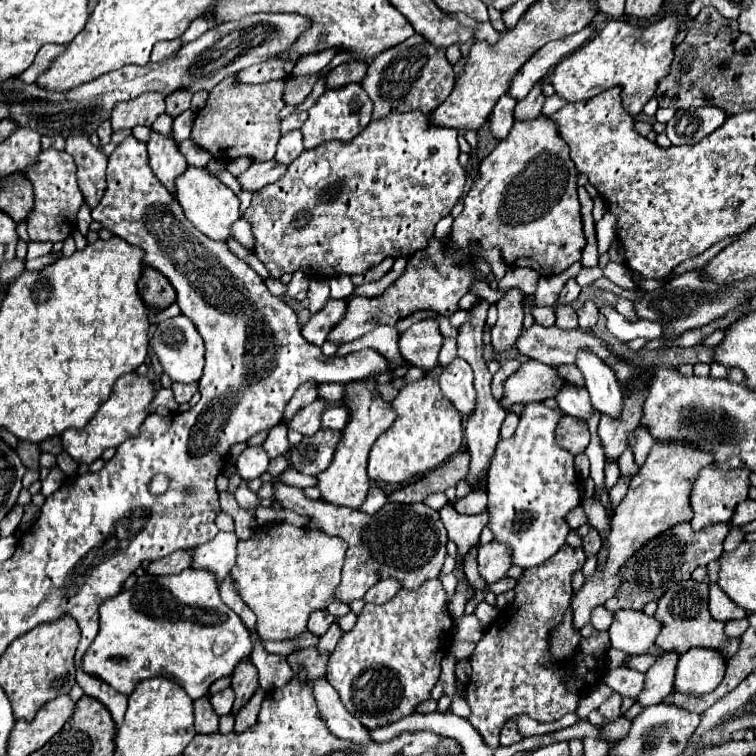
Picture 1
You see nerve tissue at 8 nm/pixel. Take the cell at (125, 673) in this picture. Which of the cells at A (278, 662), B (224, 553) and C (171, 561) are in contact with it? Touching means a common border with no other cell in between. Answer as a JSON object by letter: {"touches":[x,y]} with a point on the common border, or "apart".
{"A":{"touches":[251,643]},"B":{"touches":[207,570]},"C":{"touches":[168,574]}}

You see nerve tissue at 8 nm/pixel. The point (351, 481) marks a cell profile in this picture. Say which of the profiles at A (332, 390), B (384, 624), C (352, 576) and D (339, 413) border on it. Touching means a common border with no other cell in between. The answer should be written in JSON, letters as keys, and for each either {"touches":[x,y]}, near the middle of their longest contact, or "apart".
{"A":{"touches":[345,391]},"B":"apart","C":{"touches":[338,505]},"D":{"touches":[350,416]}}

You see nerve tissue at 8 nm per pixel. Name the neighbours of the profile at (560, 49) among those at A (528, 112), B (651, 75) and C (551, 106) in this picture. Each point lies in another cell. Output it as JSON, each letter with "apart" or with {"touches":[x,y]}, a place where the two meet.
{"A":{"touches":[532,89]},"B":{"touches":[569,54]},"C":"apart"}

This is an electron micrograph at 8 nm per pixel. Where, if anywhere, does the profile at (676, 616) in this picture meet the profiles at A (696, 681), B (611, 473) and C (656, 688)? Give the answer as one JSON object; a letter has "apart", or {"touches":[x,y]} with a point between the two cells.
{"A":{"touches":[697,647]},"B":"apart","C":{"touches":[673,651]}}

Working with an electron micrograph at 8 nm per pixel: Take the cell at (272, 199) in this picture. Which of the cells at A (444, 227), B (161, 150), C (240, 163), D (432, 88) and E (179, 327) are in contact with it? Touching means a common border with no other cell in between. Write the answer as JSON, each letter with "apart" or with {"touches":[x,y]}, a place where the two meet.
{"A":{"touches":[437,222]},"B":"apart","C":"apart","D":{"touches":[402,111]},"E":"apart"}

